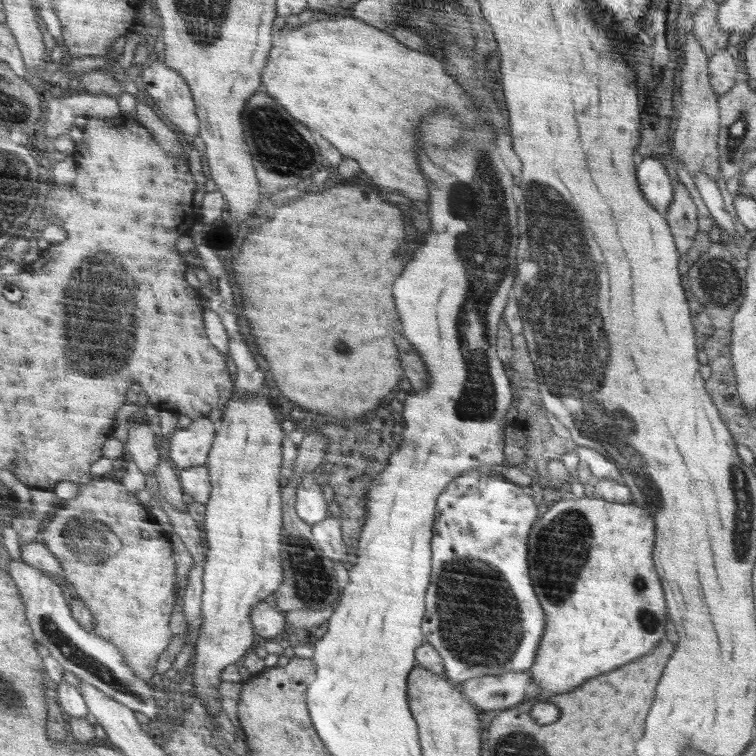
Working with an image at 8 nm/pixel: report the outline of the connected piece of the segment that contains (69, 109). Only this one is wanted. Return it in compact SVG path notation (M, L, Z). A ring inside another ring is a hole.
M84 92L68 98L48 98L48 134L52 140L58 140L64 134L70 134L76 126L78 116L118 117L122 115L122 103L118 96L111 94L92 94Z

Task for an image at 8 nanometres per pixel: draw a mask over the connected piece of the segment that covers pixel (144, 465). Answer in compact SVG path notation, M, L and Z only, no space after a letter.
M144 421L138 428L132 429L129 432L129 441L127 442L128 454L132 454L132 458L136 459L138 466L146 474L154 474L157 471L156 467L159 463L159 448L156 447L156 436L152 429L150 421Z

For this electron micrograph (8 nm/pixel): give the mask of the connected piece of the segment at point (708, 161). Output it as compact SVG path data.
M686 28L684 32L688 38L684 44L684 67L682 67L682 97L685 102L682 114L678 119L677 146L682 149L679 161L684 162L689 174L693 177L697 172L703 170L712 180L716 181L720 176L720 162L718 152L718 132L720 128L720 95L714 91L710 83L710 57L706 49L693 31Z

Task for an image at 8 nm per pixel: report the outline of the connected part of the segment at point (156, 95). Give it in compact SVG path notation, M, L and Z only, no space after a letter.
M153 54L141 74L143 80L147 83L146 90L152 96L154 106L158 108L158 112L162 112L162 116L168 118L167 123L187 142L195 135L198 135L200 128L199 117L195 111L196 107L190 86L184 80L184 77L180 76L179 72L170 68L163 60L156 58Z

